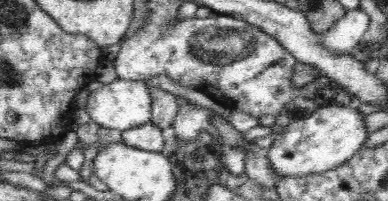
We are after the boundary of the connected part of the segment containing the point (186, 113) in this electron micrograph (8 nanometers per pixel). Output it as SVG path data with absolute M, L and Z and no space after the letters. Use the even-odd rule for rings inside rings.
M183 103L178 107L172 122L177 138L196 140L200 130L207 130L210 125L210 110L200 105Z

